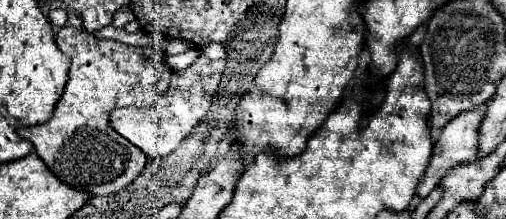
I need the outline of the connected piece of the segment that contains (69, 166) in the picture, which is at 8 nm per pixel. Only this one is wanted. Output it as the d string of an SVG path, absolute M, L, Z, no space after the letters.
M66 25L58 31L56 43L58 43L60 51L72 59L66 89L64 89L60 101L56 103L54 115L50 121L42 123L42 125L34 125L34 127L20 127L20 131L16 131L16 133L34 145L38 157L46 163L46 167L62 183L70 183L72 189L78 189L78 191L84 191L90 195L116 193L116 191L124 189L126 185L130 185L142 173L146 155L138 147L132 147L114 129L110 129L108 115L116 107L124 107L124 105L140 107L140 105L156 103L168 91L172 71L166 63L166 57L158 55L154 47L132 47L132 45L120 43L116 39L96 39L92 33L88 33L84 29L76 29L72 25Z

